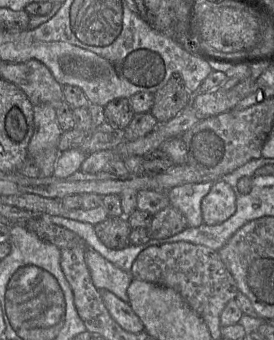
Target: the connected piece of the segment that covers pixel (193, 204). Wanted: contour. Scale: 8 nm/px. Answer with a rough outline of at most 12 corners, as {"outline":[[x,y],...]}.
{"outline":[[214,182],[183,184],[167,192],[189,227],[203,224],[201,202]]}

